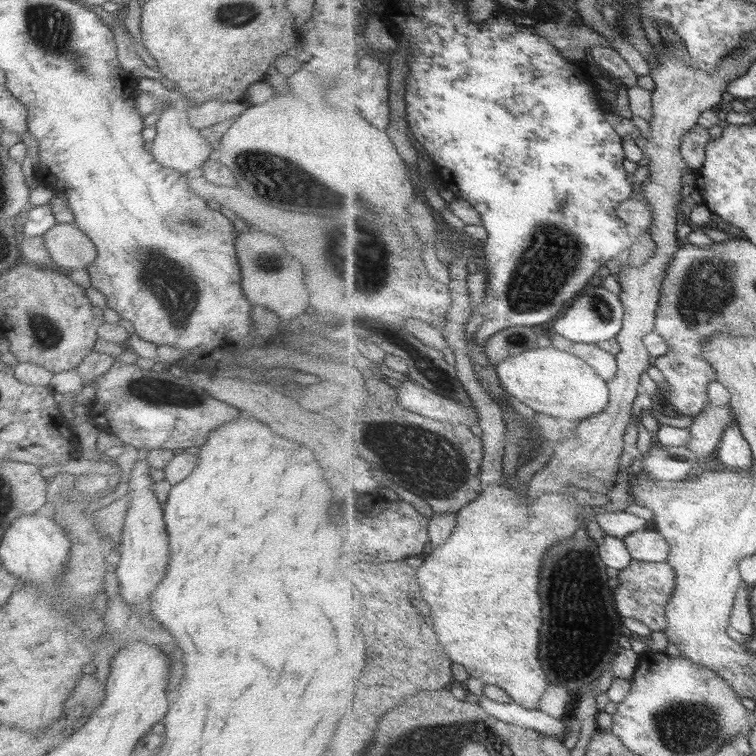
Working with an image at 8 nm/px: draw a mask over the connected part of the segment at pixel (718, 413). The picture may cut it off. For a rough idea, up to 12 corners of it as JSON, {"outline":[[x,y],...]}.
{"outline":[[732,403],[694,416],[689,450],[708,462],[737,422]]}

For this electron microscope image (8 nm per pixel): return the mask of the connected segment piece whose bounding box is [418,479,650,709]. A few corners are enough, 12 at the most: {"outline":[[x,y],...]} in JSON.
{"outline":[[516,479],[418,568],[444,650],[540,709],[546,552],[650,522]]}

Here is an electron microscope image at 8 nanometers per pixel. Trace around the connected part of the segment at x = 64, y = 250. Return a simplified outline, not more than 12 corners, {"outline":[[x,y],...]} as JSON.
{"outline":[[57,222],[42,237],[59,269],[86,269],[98,256],[90,237]]}

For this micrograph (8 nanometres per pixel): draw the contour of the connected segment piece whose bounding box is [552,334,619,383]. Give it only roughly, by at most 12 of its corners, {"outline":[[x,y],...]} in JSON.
{"outline":[[554,334],[555,348],[581,356],[608,382],[619,374],[617,355],[596,344]]}

